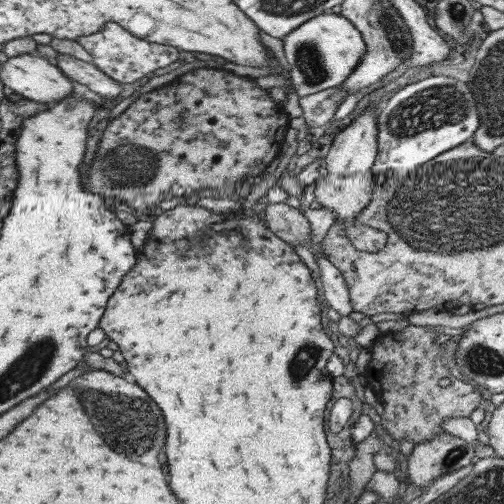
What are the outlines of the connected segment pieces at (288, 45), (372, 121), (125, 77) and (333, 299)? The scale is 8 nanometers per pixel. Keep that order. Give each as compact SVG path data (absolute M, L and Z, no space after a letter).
M328 12L303 22L280 40L283 58L289 66L289 80L299 98L339 86L365 53L365 42L359 30L343 16Z
M373 102L367 104L348 126L335 134L327 154L323 158L328 174L343 177L352 177L354 174L370 175L370 168L377 152L377 116L373 114L374 110Z
M106 22L99 31L90 35L77 37L75 40L89 55L92 64L109 78L120 84L131 84L159 68L165 68L169 64L179 64L179 50L174 46L155 44L133 36L127 29L118 24Z
M318 256L316 259L323 300L337 314L347 316L353 310L350 308L350 298L343 275L325 257Z

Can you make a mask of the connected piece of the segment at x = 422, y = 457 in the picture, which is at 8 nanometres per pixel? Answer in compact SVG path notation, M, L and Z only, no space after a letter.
M445 432L415 444L407 459L409 484L425 488L435 478L471 465L473 445Z

